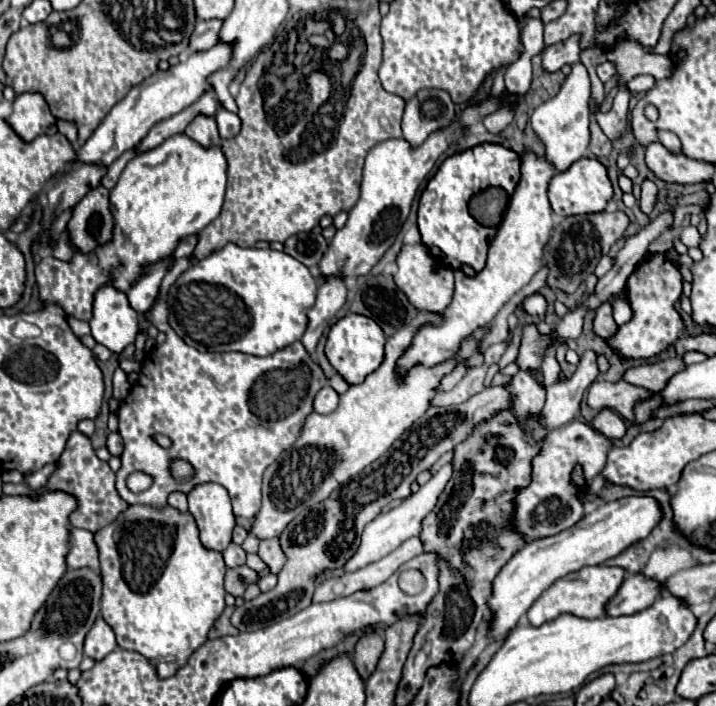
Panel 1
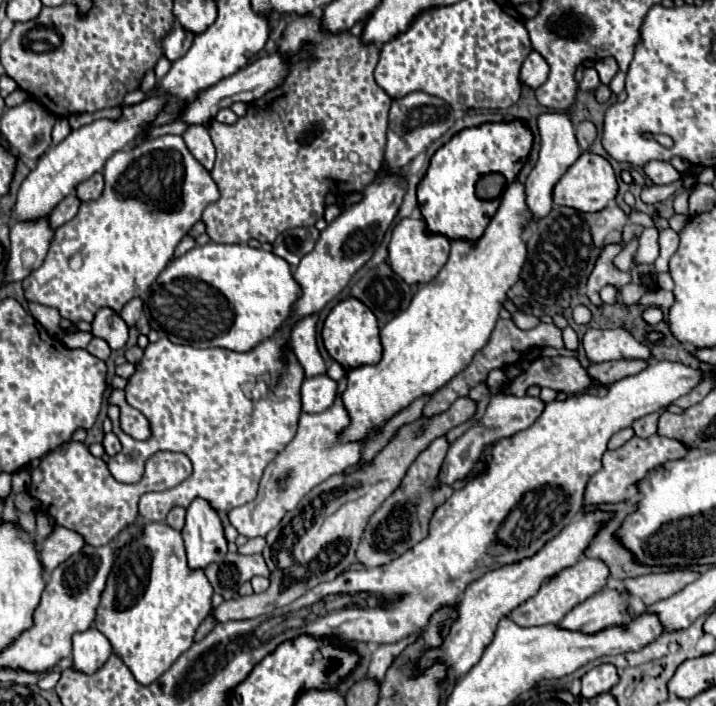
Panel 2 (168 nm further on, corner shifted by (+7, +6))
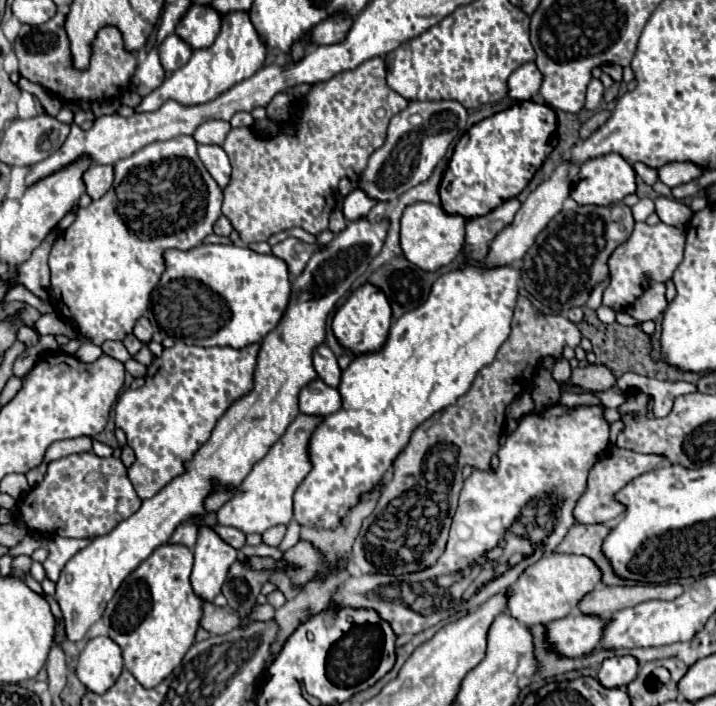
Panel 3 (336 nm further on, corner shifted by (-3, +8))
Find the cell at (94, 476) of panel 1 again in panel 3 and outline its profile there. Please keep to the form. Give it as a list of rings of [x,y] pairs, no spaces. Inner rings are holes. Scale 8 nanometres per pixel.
[[[84,452],[50,462],[44,480],[22,498],[18,516],[34,536],[50,538],[50,534],[54,534],[62,538],[86,538],[108,534],[122,520],[130,518],[140,504],[142,500],[134,492],[120,458],[100,458],[94,456],[94,452]]]

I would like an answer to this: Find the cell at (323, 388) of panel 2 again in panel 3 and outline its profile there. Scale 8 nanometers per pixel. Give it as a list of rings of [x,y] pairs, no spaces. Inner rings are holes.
[[[320,378],[310,382],[300,392],[300,412],[306,416],[328,416],[342,406],[342,398],[336,388],[326,386]]]

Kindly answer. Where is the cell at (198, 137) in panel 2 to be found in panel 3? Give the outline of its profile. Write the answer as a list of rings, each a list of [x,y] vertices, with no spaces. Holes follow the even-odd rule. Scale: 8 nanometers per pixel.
[[[198,144],[198,156],[204,162],[206,170],[210,172],[210,176],[216,180],[216,184],[224,190],[228,186],[228,182],[230,182],[232,166],[230,166],[230,160],[228,160],[226,152],[222,150],[222,146]]]

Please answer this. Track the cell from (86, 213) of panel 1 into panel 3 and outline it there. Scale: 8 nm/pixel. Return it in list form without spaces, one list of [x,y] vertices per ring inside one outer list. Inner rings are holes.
[[[92,164],[84,176],[82,176],[84,184],[86,184],[86,194],[92,198],[92,200],[98,200],[102,198],[112,182],[114,182],[114,170],[112,166],[100,166],[100,164]]]

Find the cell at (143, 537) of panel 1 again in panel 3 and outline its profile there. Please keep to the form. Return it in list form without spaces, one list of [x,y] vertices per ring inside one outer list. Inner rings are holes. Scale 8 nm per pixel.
[[[160,546],[156,548],[118,588],[114,598],[108,602],[104,612],[104,624],[108,628],[108,636],[122,648],[124,668],[132,672],[132,676],[144,686],[158,686],[184,658],[188,648],[194,644],[194,634],[200,626],[202,618],[202,600],[192,592],[190,586],[190,570],[192,570],[192,552],[182,546]]]

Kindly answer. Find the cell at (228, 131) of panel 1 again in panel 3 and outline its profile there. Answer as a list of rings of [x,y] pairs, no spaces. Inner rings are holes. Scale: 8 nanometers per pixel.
[[[236,112],[236,114],[232,116],[230,124],[232,124],[234,128],[236,128],[236,126],[246,126],[246,128],[252,128],[254,118],[252,118],[252,114],[250,114],[250,112]]]

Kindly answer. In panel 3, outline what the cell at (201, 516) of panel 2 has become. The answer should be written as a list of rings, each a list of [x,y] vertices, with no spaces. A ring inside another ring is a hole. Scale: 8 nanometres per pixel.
[[[206,524],[198,530],[194,546],[194,570],[190,576],[192,590],[202,602],[212,602],[228,576],[228,568],[236,562],[238,552],[220,540],[220,536]]]

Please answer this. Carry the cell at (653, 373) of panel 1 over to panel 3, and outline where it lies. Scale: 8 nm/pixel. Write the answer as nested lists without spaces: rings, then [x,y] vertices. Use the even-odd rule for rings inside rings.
[[[578,366],[572,370],[570,380],[564,382],[562,388],[578,386],[578,388],[590,390],[590,392],[604,392],[604,390],[610,390],[614,386],[614,382],[616,382],[616,378],[606,366]]]

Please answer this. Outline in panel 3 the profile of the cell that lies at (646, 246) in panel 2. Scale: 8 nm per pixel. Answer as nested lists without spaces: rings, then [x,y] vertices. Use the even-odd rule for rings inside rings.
[[[658,196],[654,200],[656,204],[656,214],[660,216],[660,220],[665,224],[684,230],[692,218],[692,210],[688,206],[684,206],[682,202],[674,200],[674,198],[664,198]]]

